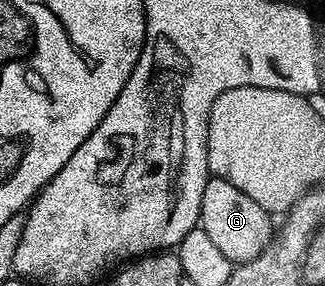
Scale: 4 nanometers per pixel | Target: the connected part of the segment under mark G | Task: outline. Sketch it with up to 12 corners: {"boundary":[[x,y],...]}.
{"boundary":[[211,177],[199,225],[223,257],[251,261],[269,243],[270,212]]}

